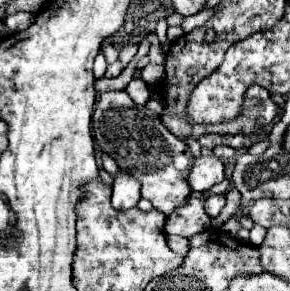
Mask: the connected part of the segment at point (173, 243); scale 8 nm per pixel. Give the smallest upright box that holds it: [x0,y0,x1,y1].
[166,234,190,256]

